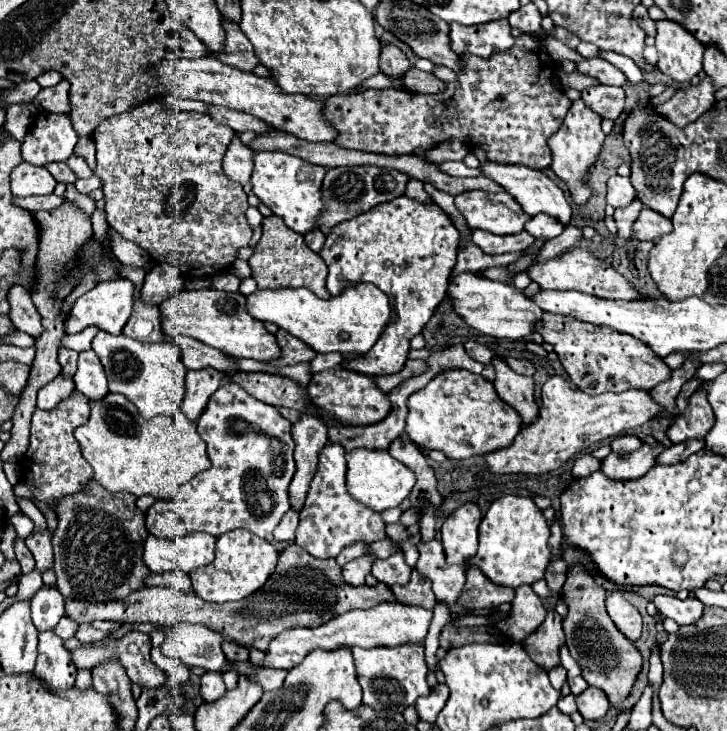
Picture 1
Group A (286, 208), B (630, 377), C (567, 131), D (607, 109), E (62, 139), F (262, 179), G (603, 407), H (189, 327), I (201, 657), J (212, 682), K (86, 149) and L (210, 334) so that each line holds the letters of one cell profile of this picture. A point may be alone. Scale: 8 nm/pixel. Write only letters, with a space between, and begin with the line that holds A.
A F
B
C
D
E
G
H L
I
J
K

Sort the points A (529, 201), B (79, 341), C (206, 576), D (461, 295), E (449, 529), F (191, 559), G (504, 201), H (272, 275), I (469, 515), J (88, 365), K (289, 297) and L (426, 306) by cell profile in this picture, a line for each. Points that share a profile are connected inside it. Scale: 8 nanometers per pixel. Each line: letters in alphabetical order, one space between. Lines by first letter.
A
B
C
D
E I
F
G
H
J
K
L

